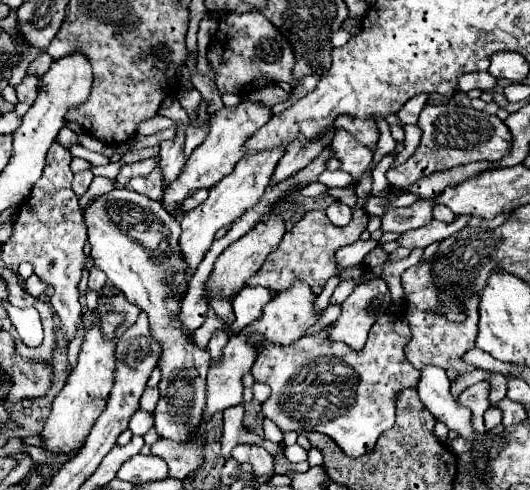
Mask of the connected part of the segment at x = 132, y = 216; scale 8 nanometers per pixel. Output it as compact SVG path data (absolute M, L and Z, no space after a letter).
M121 188L99 196L83 212L91 258L101 268L109 282L113 282L125 298L149 316L153 338L161 344L161 356L157 368L161 370L159 402L153 412L157 434L175 442L189 440L193 430L201 422L205 408L205 376L209 368L209 352L193 342L191 332L183 330L181 324L181 300L173 300L177 290L165 284L165 272L181 268L179 250L179 220L165 212L161 202L149 200L133 190Z

